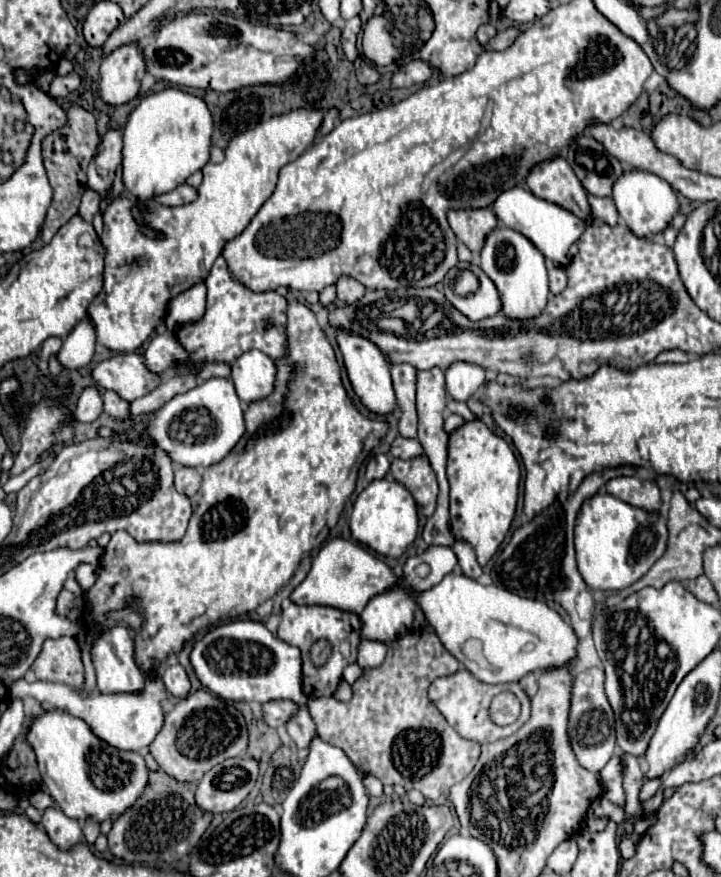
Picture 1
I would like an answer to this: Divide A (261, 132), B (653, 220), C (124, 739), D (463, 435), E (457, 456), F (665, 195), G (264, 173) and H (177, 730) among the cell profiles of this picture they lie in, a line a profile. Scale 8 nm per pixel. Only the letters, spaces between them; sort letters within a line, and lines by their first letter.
A G
B F
C
D E
H

